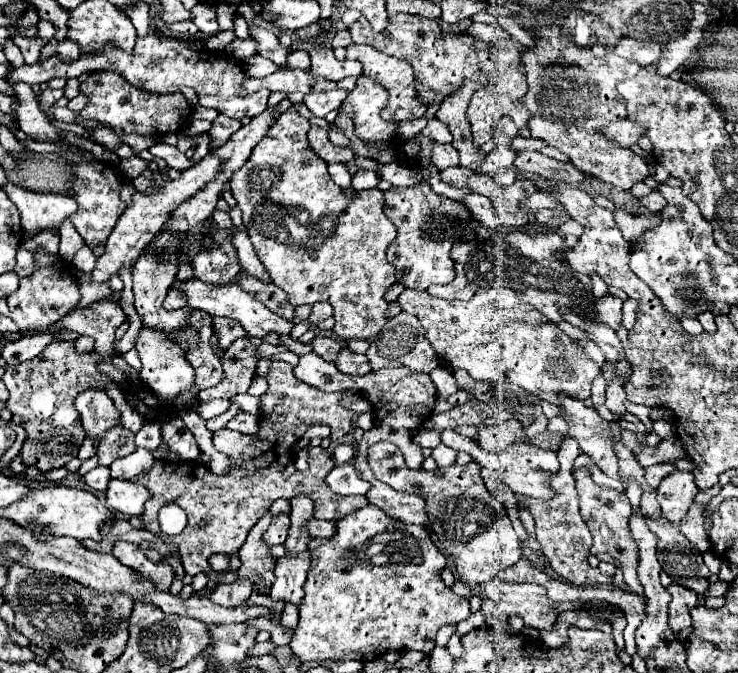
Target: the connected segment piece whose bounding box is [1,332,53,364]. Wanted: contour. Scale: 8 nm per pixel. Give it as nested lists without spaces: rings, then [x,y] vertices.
[[[33,334],[33,336],[21,336],[15,342],[3,344],[3,358],[7,364],[19,364],[23,360],[35,358],[49,342],[53,340],[53,334]]]

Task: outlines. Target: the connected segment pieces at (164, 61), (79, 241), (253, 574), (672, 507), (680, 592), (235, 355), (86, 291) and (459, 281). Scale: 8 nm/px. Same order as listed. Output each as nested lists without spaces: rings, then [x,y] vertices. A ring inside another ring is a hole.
[[[149,32],[147,36],[137,36],[137,42],[131,54],[121,50],[115,44],[105,44],[97,52],[81,54],[73,62],[61,60],[57,54],[53,54],[35,64],[25,64],[21,68],[15,68],[15,78],[23,78],[23,82],[31,82],[31,84],[41,84],[57,76],[75,78],[85,70],[91,70],[91,72],[113,70],[121,74],[125,80],[129,80],[133,86],[155,96],[175,94],[179,92],[181,86],[189,86],[197,92],[201,106],[215,108],[221,114],[227,114],[237,120],[245,116],[253,118],[255,114],[261,114],[267,108],[267,98],[269,98],[269,90],[259,90],[257,94],[245,92],[243,84],[249,80],[249,76],[243,64],[229,52],[223,52],[223,50],[211,52],[193,40],[181,40],[181,38],[171,38],[171,36],[163,38],[161,34],[155,34],[155,32]]]
[[[65,222],[61,228],[59,228],[59,236],[61,236],[61,246],[59,246],[59,256],[67,262],[73,262],[75,254],[85,246],[85,240],[79,236],[79,232],[75,230],[75,226],[69,222]]]
[[[271,512],[265,514],[263,518],[259,518],[259,522],[247,534],[247,542],[239,550],[241,566],[237,570],[237,576],[249,578],[253,582],[253,588],[261,590],[261,592],[269,592],[271,578],[275,578],[271,574],[271,570],[275,568],[275,558],[271,558],[269,544],[263,540],[263,536],[271,524],[271,518],[273,518]]]
[[[671,472],[669,476],[665,476],[657,488],[657,500],[661,504],[661,512],[663,516],[673,522],[679,524],[689,506],[693,504],[693,498],[697,494],[697,486],[693,480],[691,472]]]
[[[671,584],[667,586],[667,590],[673,596],[669,604],[669,626],[673,632],[681,632],[691,626],[689,612],[699,604],[699,598],[693,590],[687,590],[685,586],[679,586],[679,584]]]
[[[249,336],[237,338],[221,359],[224,378],[217,386],[201,390],[199,396],[203,402],[212,399],[231,400],[233,396],[247,392],[257,368],[257,346],[249,342]]]
[[[89,282],[81,283],[79,288],[81,288],[81,300],[78,302],[77,306],[71,311],[77,308],[83,308],[96,302],[100,299],[105,299],[113,294],[109,284],[107,282]]]
[[[457,264],[455,270],[457,270],[457,276],[453,282],[449,282],[445,286],[431,286],[427,292],[431,296],[447,298],[447,300],[469,300],[473,296],[473,292],[477,290],[477,286],[465,278],[465,270],[461,264]]]

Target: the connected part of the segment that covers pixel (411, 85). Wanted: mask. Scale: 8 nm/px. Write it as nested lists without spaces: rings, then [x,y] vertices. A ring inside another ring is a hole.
[[[367,44],[347,46],[347,58],[359,60],[363,64],[363,74],[369,78],[375,78],[377,82],[383,82],[383,86],[387,88],[389,102],[387,102],[387,108],[383,110],[383,118],[387,118],[391,122],[403,122],[403,120],[421,118],[425,114],[427,106],[423,104],[423,100],[415,92],[415,74],[413,74],[413,68],[409,62],[395,58],[395,56],[387,56],[379,50],[373,50],[373,46],[367,46]]]

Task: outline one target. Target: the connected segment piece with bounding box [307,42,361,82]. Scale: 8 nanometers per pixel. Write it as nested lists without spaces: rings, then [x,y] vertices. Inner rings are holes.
[[[307,42],[307,54],[311,56],[311,70],[327,80],[343,80],[345,76],[359,76],[359,62],[339,62],[333,56],[333,48],[321,42]]]

